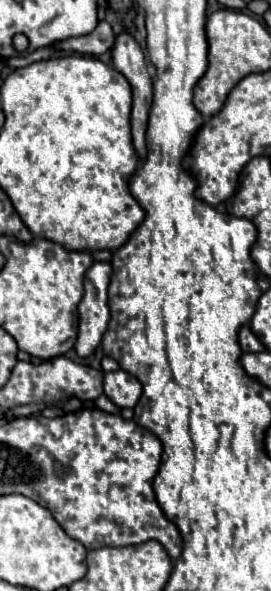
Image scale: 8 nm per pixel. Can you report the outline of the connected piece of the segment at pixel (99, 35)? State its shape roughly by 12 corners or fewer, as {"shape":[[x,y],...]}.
{"shape":[[107,21],[93,33],[57,41],[55,51],[101,55],[115,43],[115,33]]}

